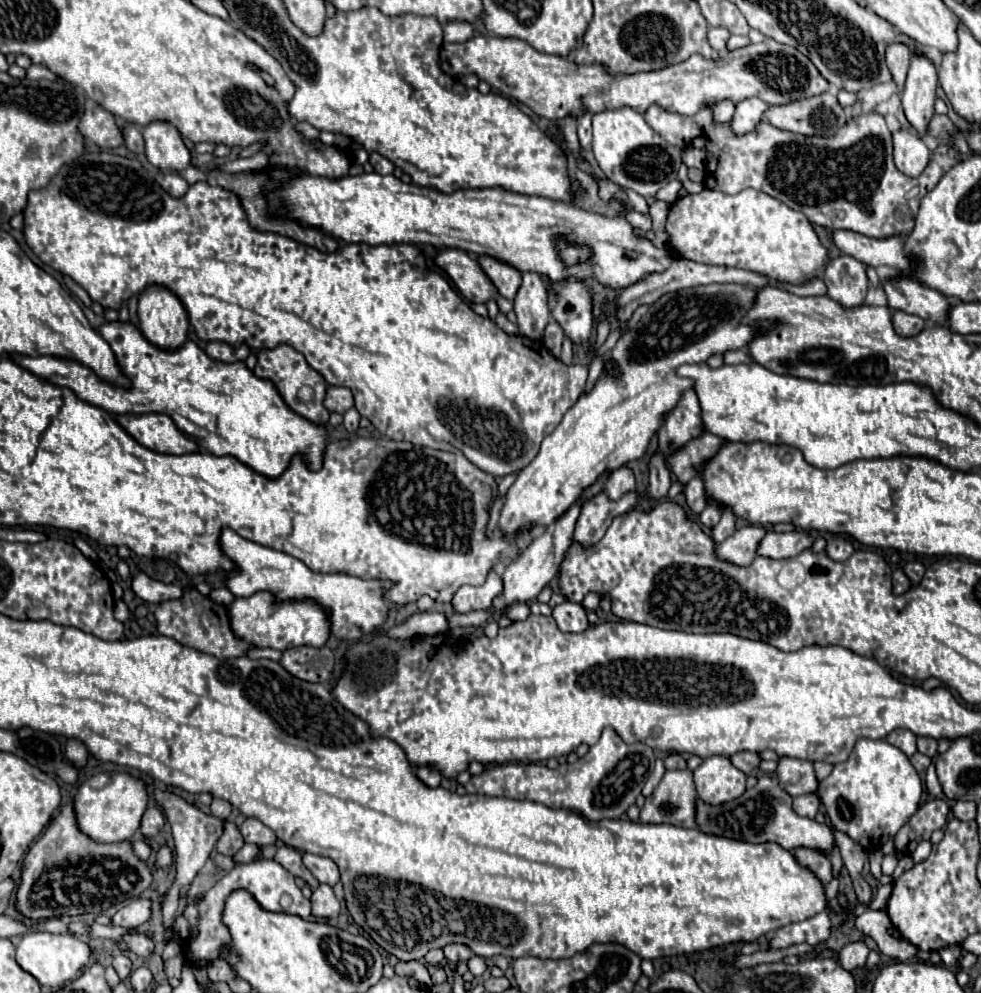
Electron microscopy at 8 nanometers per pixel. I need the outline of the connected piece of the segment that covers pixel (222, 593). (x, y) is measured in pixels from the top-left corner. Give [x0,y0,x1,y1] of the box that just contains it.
[210,589,236,605]

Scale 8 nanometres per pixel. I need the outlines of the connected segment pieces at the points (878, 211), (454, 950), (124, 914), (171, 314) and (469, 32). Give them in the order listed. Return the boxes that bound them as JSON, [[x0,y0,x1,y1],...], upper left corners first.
[[644,105,960,239],[444,943,472,963],[112,899,152,929],[138,285,188,349],[444,21,474,43]]

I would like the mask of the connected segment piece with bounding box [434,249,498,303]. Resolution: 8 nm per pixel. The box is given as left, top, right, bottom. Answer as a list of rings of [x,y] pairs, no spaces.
[[[442,249],[434,261],[440,269],[448,273],[458,291],[470,303],[488,303],[498,295],[490,279],[486,279],[486,273],[478,265],[478,261],[462,249]]]

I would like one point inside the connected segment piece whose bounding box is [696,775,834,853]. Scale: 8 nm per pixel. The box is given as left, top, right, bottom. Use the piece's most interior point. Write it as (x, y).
(764, 813)

